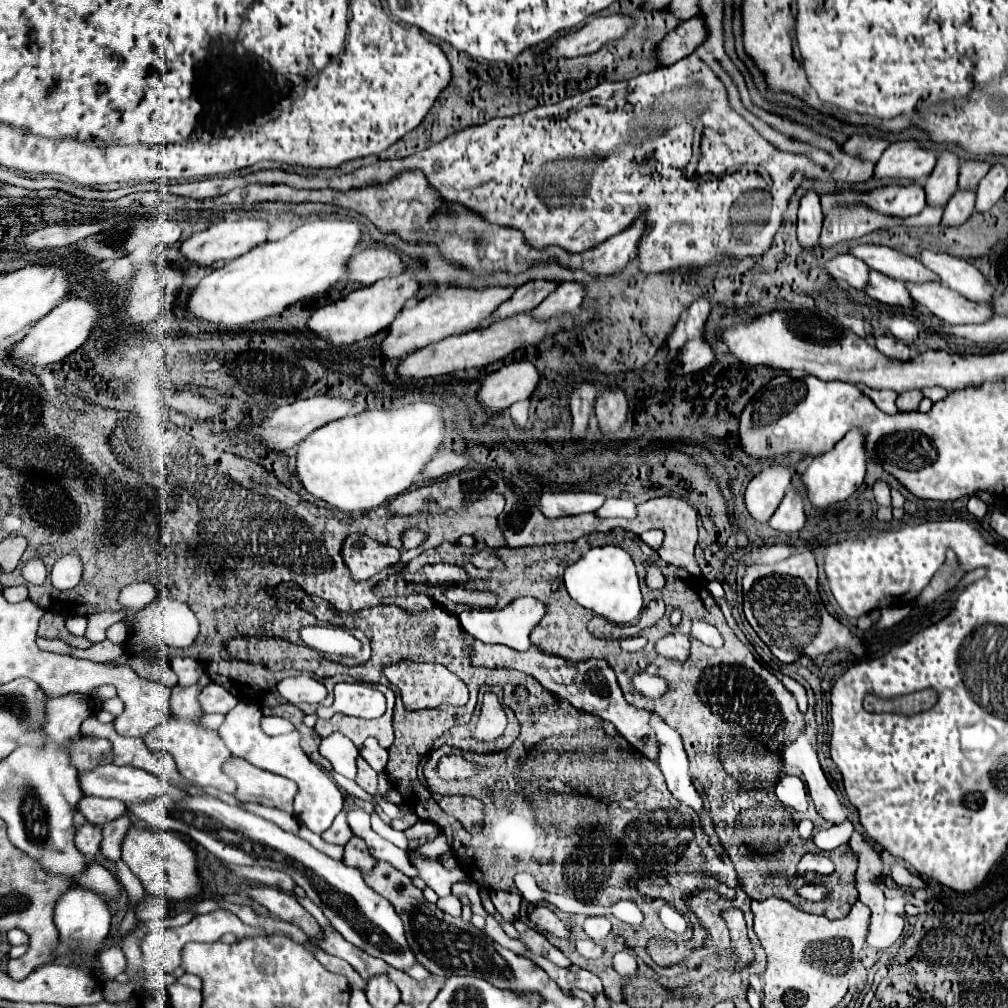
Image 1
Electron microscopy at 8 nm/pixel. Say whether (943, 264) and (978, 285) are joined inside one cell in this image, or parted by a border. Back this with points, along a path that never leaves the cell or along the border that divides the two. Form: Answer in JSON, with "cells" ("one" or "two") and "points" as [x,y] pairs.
{"cells":"one","points":[[961,273]]}

